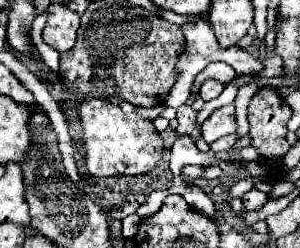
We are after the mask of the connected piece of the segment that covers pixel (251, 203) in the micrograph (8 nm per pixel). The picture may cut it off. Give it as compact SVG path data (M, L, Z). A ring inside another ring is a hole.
M252 188L250 192L246 192L246 194L242 196L244 210L258 210L260 206L266 204L266 200L268 200L268 196L262 196L262 192L256 190L256 188Z

